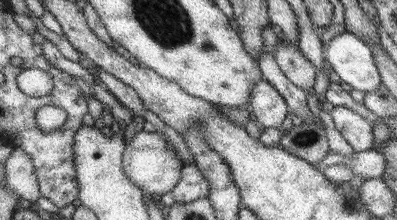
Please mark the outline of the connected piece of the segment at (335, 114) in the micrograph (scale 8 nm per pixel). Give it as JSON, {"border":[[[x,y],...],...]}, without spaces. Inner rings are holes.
{"border":[[[334,106],[331,115],[336,128],[355,152],[373,148],[373,125],[360,114],[344,106]]]}

